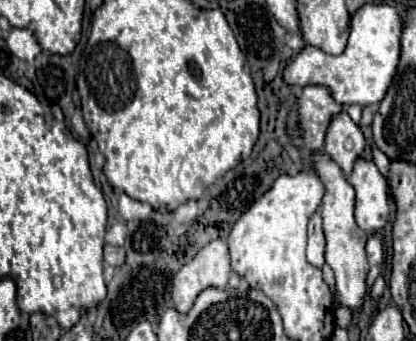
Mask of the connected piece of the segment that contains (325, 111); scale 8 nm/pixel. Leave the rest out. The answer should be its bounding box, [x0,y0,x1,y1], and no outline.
[295,85,343,151]

